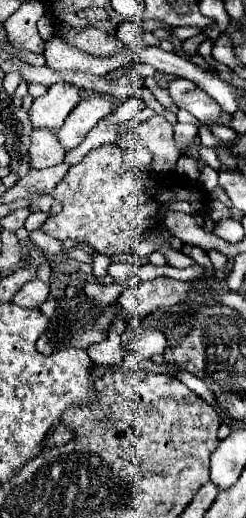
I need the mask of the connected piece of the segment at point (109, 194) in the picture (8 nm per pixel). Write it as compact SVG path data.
M116 145L96 147L78 165L72 165L50 193L62 203L62 211L48 217L42 231L60 241L84 239L102 255L114 255L132 253L146 233L164 223L166 211L182 211L192 217L206 213L204 203L208 203L208 191L202 183L178 173L154 175L154 179L158 179L158 189L148 191L148 185L144 185L140 177L140 169L134 169Z

